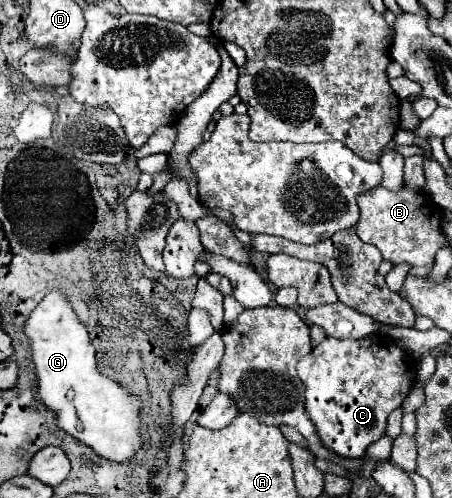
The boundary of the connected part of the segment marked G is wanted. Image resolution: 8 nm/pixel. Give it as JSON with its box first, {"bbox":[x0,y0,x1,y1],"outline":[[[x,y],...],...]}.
{"bbox":[23,292,141,462],"outline":[[[49,292],[39,306],[31,312],[27,318],[23,332],[31,346],[31,358],[35,364],[35,376],[37,376],[37,398],[51,410],[57,418],[57,428],[73,436],[75,440],[87,444],[97,456],[103,456],[113,462],[125,462],[129,460],[139,448],[141,448],[141,436],[139,436],[139,398],[127,392],[121,384],[115,380],[103,376],[97,370],[97,358],[95,348],[91,344],[87,328],[81,324],[77,314],[73,314],[69,300],[61,292]]]}

